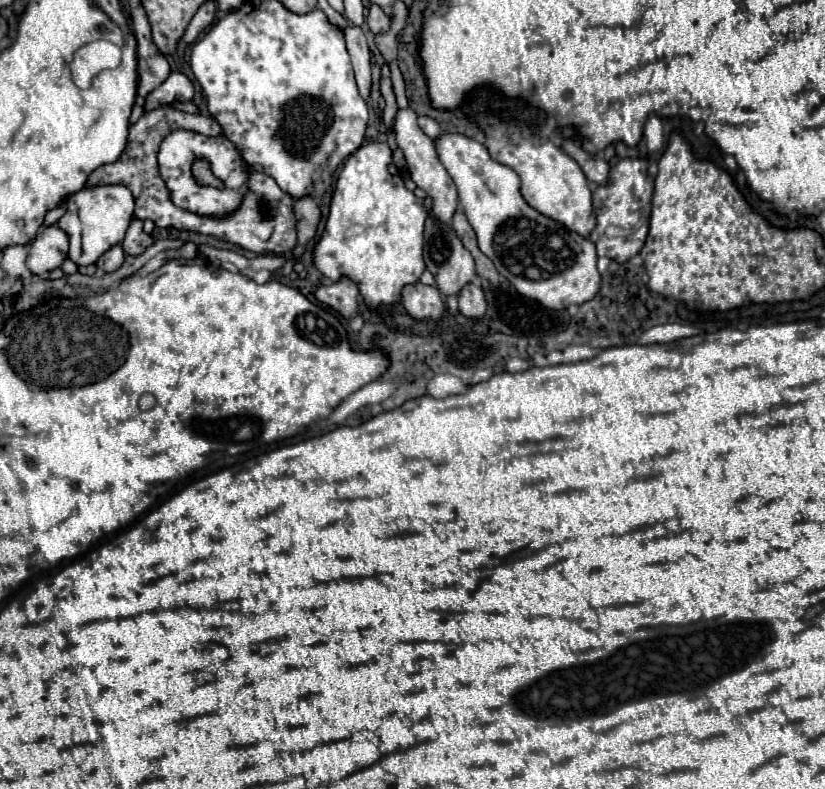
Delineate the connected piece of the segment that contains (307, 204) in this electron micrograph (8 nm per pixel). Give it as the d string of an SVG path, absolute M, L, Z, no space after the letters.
M311 195L295 199L293 201L293 211L295 211L295 219L297 219L299 245L296 245L292 252L294 257L298 259L305 252L307 244L313 239L321 213L319 213L319 207L315 205Z

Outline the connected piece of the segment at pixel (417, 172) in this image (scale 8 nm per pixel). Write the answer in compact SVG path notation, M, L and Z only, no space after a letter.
M397 109L397 115L395 115L395 139L397 139L399 149L405 155L411 179L415 181L417 187L421 187L433 199L435 217L439 221L445 221L445 223L451 221L453 213L457 211L457 189L455 189L455 183L451 181L449 173L441 165L441 161L437 157L437 151L435 151L435 143L427 135L423 135L421 127L417 125L417 115L415 115L413 109Z

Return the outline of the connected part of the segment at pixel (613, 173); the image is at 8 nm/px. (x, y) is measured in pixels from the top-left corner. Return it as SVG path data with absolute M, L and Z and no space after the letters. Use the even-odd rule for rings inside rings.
M613 157L609 161L609 181L605 185L597 185L593 189L593 211L595 211L595 227L589 239L597 245L599 255L607 255L619 263L629 261L637 255L645 243L649 231L649 215L651 215L651 197L653 197L653 181L647 173L649 159L621 159ZM605 229L617 229L617 235L609 237Z

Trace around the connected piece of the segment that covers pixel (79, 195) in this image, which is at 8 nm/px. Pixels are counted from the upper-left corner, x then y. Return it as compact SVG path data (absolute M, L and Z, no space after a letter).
M103 185L103 187L83 187L67 199L67 211L59 219L57 227L69 235L69 259L75 265L91 265L109 251L113 245L121 243L125 231L133 219L133 195L123 185Z

